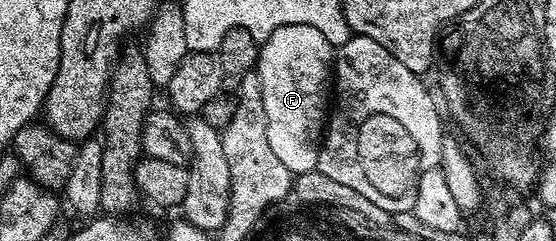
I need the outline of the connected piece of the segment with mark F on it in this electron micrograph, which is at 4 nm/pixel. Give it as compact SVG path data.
M294 24L278 27L258 48L257 94L262 100L264 117L266 118L266 136L268 145L272 145L272 153L280 157L280 161L294 175L303 175L305 171L313 171L318 165L318 148L320 136L324 131L324 120L327 118L327 108L322 108L322 99L318 90L329 84L332 79L332 46L328 38L318 29L310 25Z

